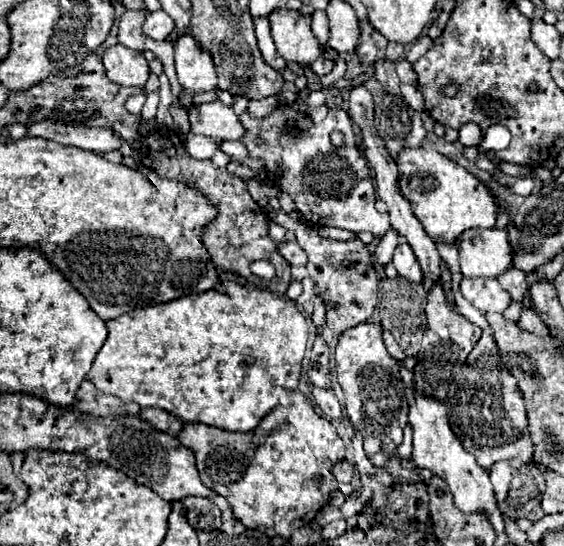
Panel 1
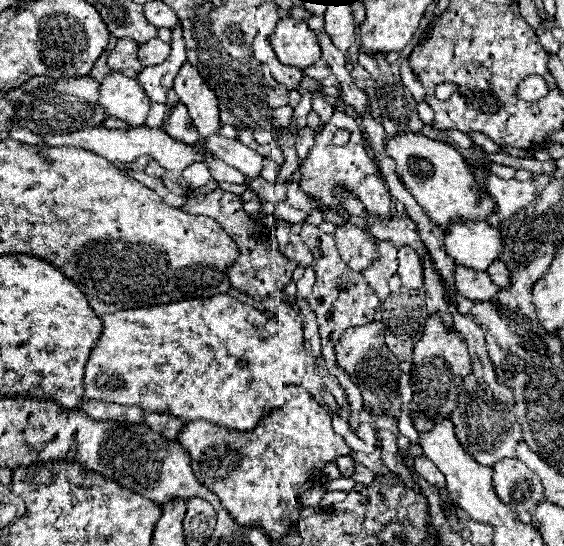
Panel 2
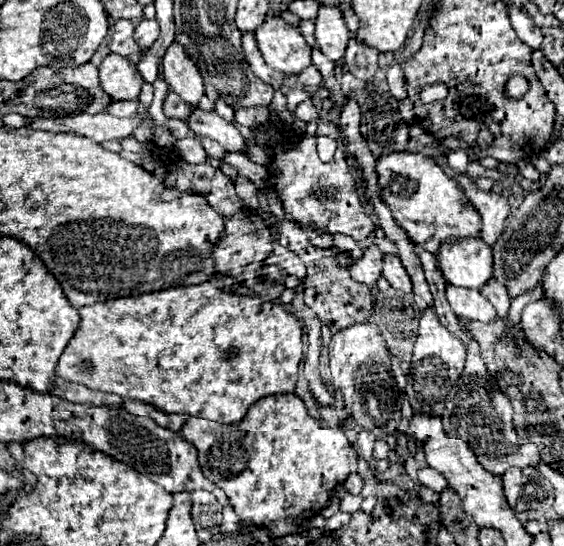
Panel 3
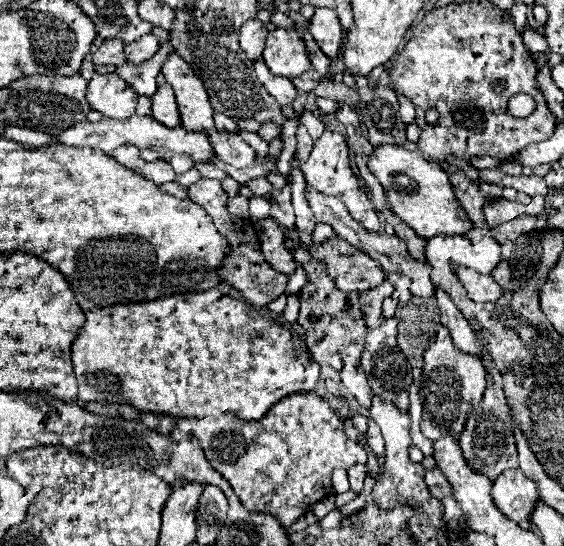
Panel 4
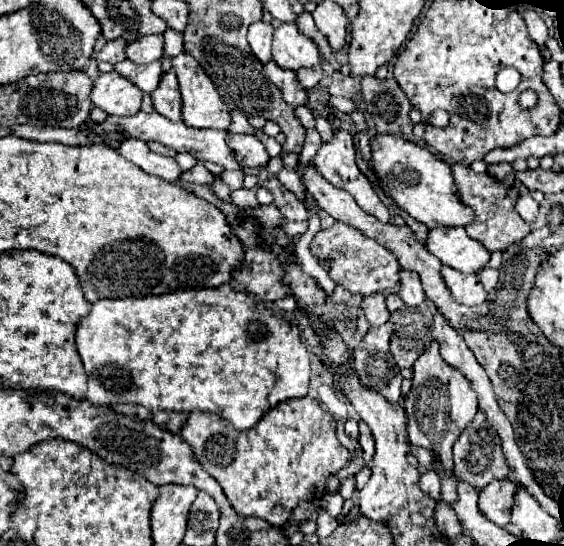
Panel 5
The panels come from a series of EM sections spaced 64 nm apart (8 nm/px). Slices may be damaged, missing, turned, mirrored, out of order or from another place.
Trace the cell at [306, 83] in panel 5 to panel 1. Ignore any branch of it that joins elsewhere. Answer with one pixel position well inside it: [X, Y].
[322, 67]

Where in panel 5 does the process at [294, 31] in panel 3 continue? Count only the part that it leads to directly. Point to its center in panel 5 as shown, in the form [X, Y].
[291, 49]

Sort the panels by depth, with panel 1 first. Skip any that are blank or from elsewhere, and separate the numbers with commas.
1, 3, 2, 4, 5

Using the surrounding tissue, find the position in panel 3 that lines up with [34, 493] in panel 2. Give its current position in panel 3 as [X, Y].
[46, 467]

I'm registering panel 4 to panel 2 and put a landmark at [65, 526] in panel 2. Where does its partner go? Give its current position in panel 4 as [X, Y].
[77, 499]

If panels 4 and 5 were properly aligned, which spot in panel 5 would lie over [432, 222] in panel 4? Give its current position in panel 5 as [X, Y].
[440, 217]

